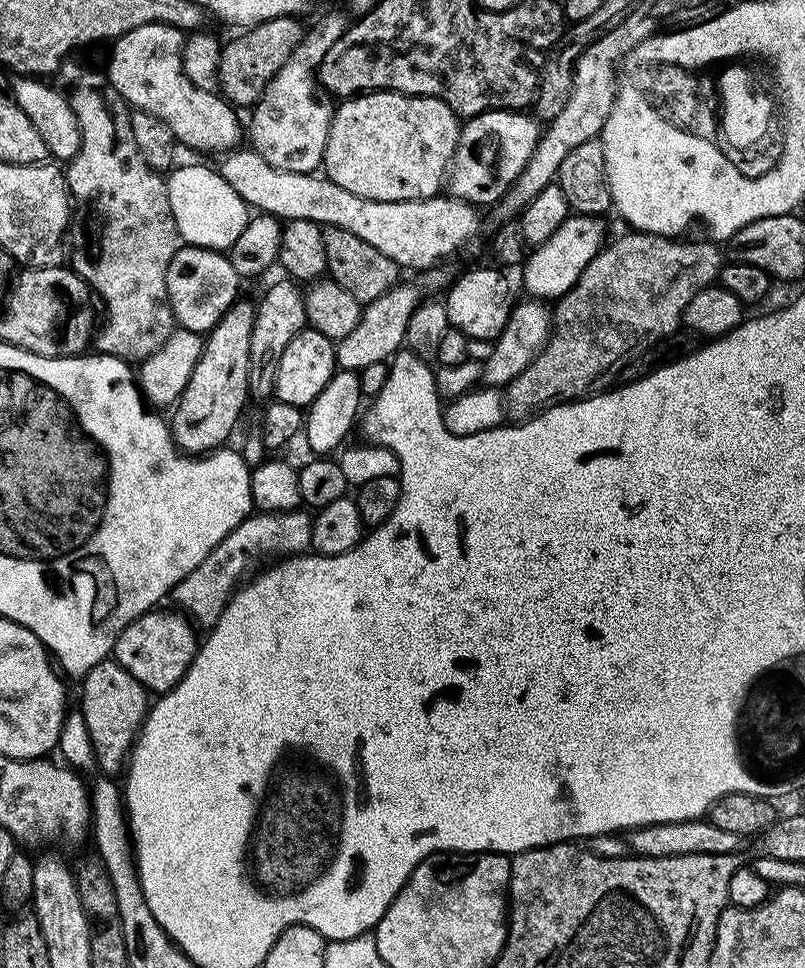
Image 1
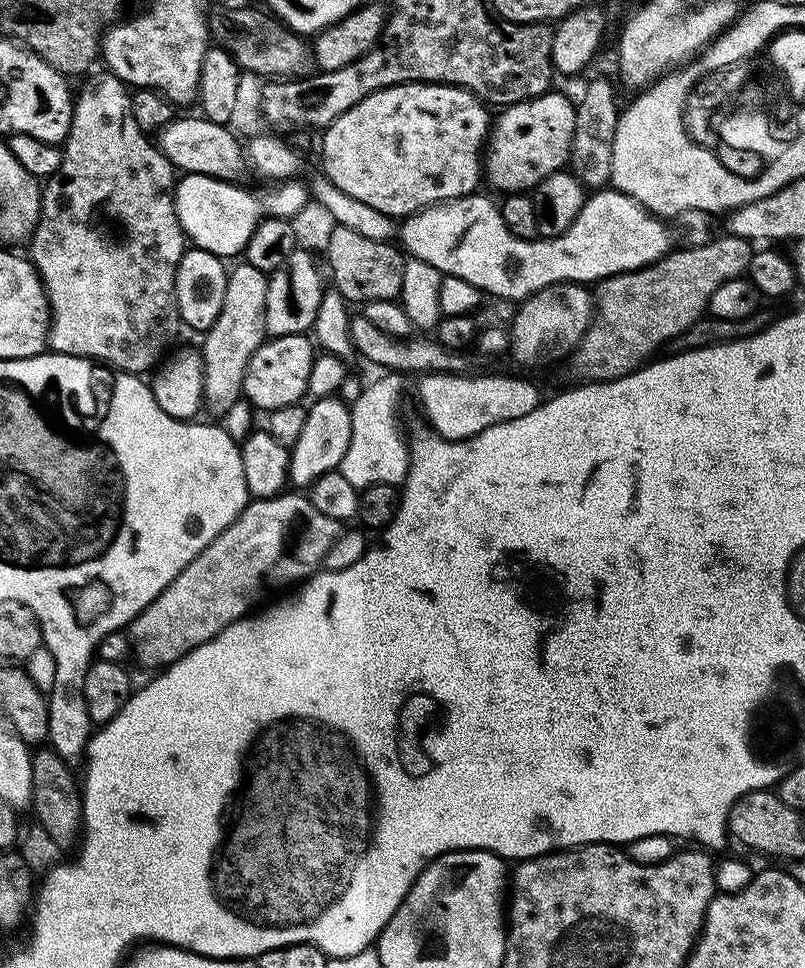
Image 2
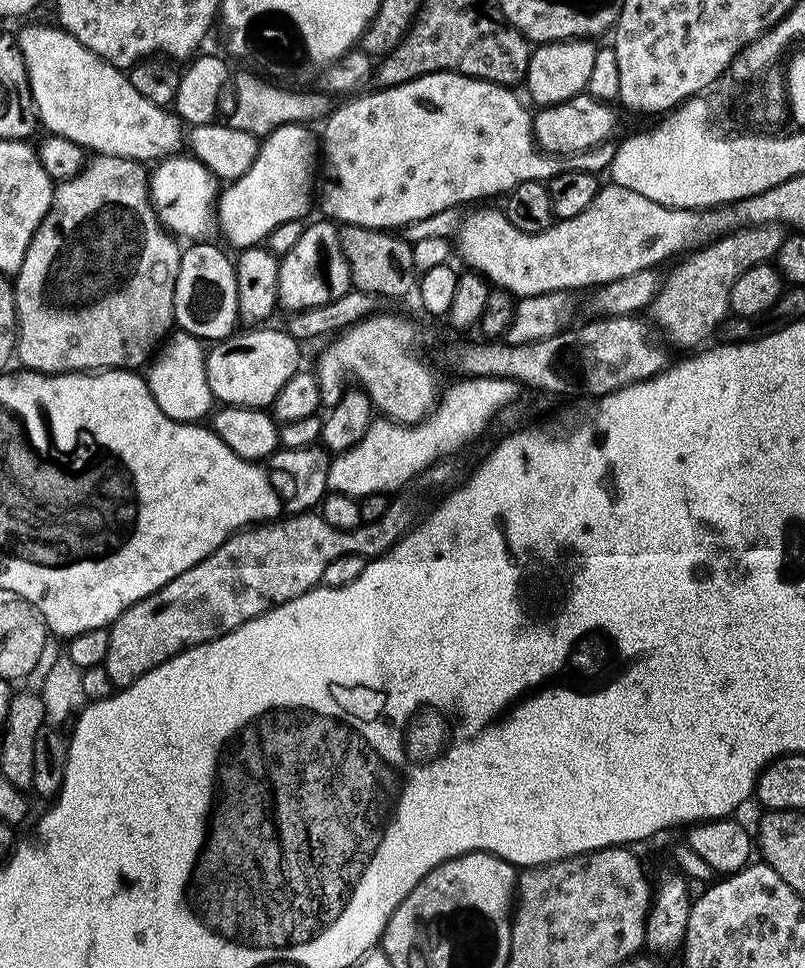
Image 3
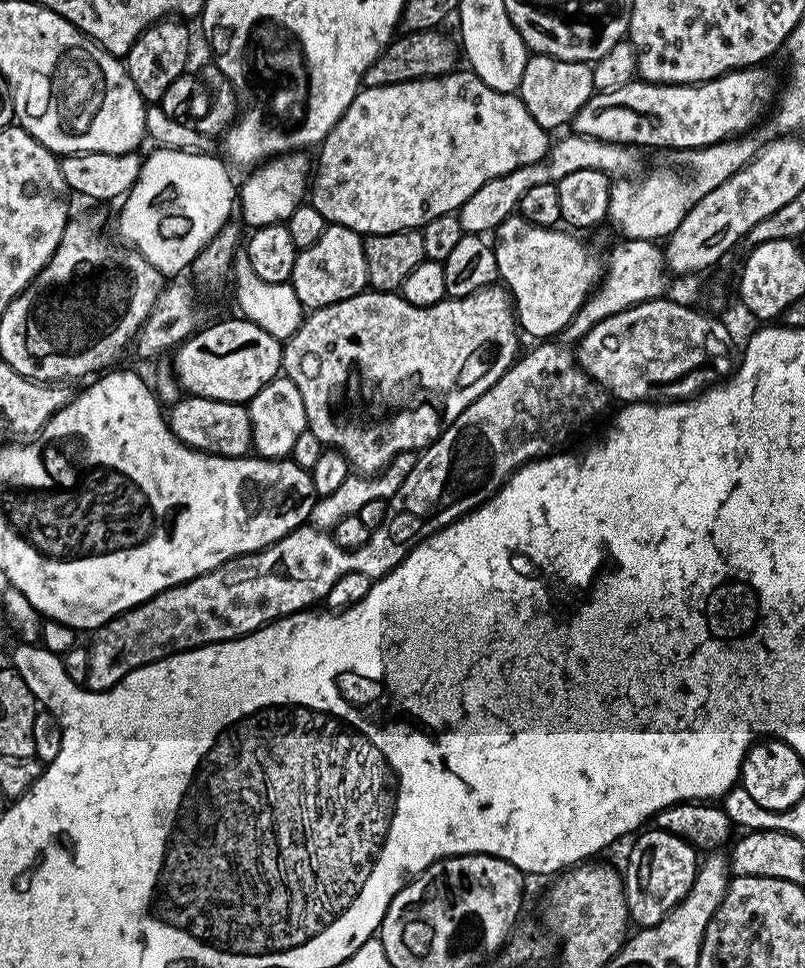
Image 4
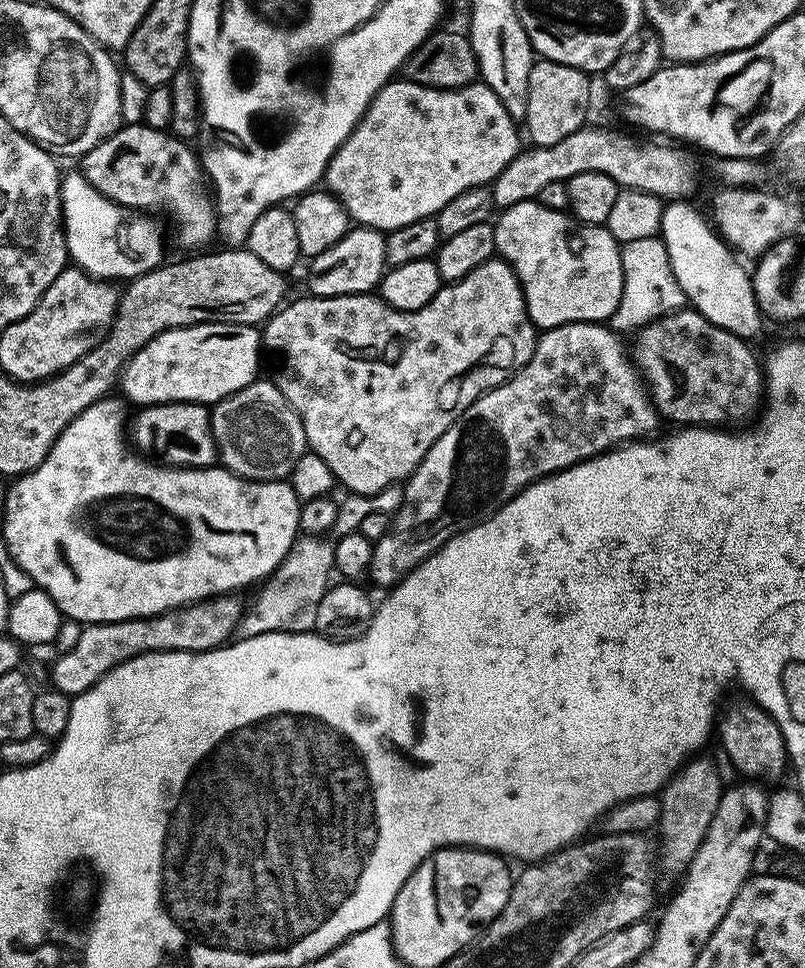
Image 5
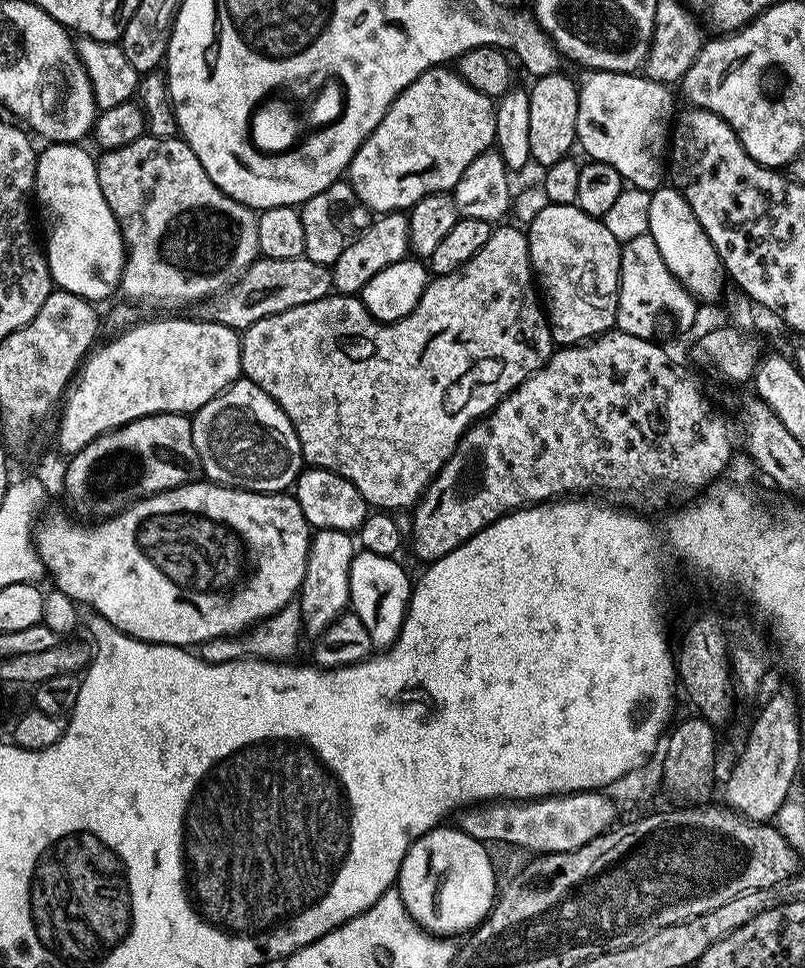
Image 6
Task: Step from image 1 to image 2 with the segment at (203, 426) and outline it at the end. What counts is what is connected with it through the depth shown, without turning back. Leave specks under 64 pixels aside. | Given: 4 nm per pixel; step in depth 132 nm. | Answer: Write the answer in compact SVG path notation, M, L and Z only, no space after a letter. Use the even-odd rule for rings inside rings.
M247 262L231 265L226 278L226 298L222 298L222 310L214 318L214 326L203 333L204 360L203 407L216 416L224 416L239 400L244 391L244 371L250 358L268 336L266 330L266 290L269 273L250 266Z

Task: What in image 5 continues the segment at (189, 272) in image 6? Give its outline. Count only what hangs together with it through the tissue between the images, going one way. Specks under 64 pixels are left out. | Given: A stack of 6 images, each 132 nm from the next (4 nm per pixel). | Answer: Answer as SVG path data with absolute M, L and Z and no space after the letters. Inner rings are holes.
M143 122L124 124L83 156L82 171L90 186L123 208L169 212L176 223L177 246L185 248L188 251L185 253L192 254L207 249L211 245L208 243L217 239L218 213L206 187L199 155L188 148L191 147L172 135L171 131L152 128Z

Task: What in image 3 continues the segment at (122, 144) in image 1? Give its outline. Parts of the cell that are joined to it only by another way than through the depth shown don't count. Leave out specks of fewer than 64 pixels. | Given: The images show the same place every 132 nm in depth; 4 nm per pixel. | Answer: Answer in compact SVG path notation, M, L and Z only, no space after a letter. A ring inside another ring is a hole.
M93 155L91 159L85 163L83 170L74 178L59 181L55 185L52 194L52 205L46 214L44 221L38 226L38 230L34 234L34 238L30 242L30 246L26 250L26 254L22 258L22 266L14 274L14 291L16 293L16 350L14 353L17 361L21 360L23 367L30 372L45 372L48 376L53 376L59 372L87 372L89 370L136 370L141 366L147 365L153 359L154 353L161 347L162 341L173 331L174 328L174 290L176 289L176 279L178 278L178 270L180 269L180 257L182 248L177 237L173 236L167 228L161 224L160 219L156 217L156 212L152 208L152 194L150 191L150 172L141 161L127 160L121 156L101 156Z

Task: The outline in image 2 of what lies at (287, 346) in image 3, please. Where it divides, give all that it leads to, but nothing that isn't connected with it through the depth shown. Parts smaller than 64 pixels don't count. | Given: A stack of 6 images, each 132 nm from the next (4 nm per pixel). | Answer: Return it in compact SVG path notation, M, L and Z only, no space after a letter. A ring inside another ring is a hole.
M304 334L265 339L264 345L252 355L244 371L243 395L254 407L265 408L264 412L268 414L276 408L301 403L308 396L310 370L317 355L313 341Z

